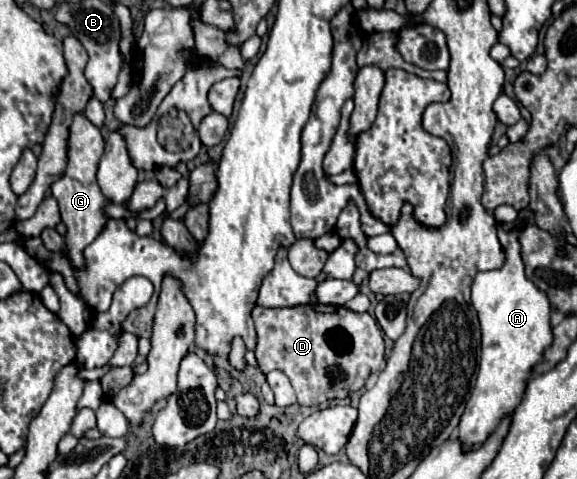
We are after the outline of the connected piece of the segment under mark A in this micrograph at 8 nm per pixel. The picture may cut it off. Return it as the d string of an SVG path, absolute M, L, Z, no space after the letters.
M500 223L498 239L506 255L504 265L494 271L478 273L472 283L472 307L476 309L480 321L482 349L476 385L458 423L458 441L462 443L464 451L480 447L490 433L494 433L500 421L512 415L522 401L526 381L534 365L542 359L544 349L552 343L550 303L546 293L524 275L518 227L514 223Z

